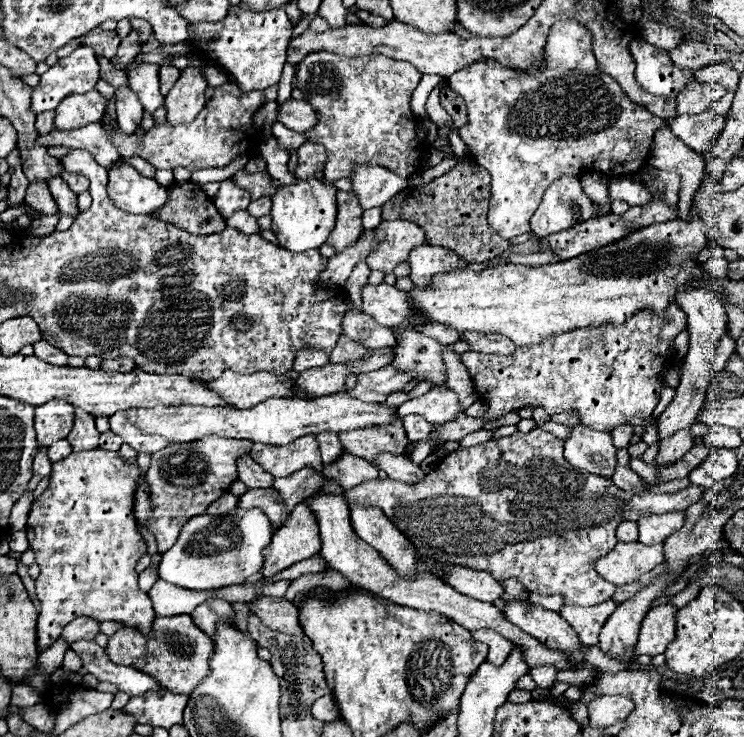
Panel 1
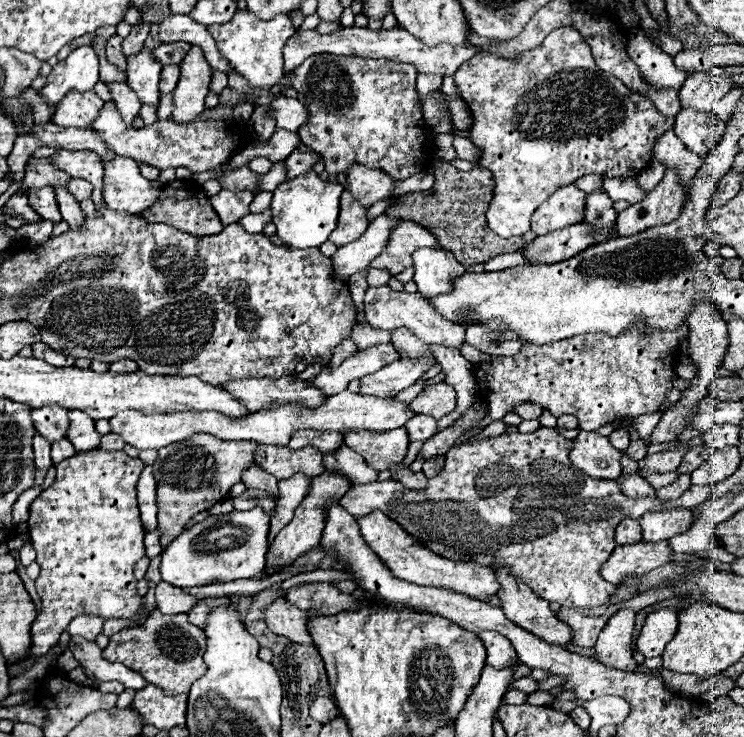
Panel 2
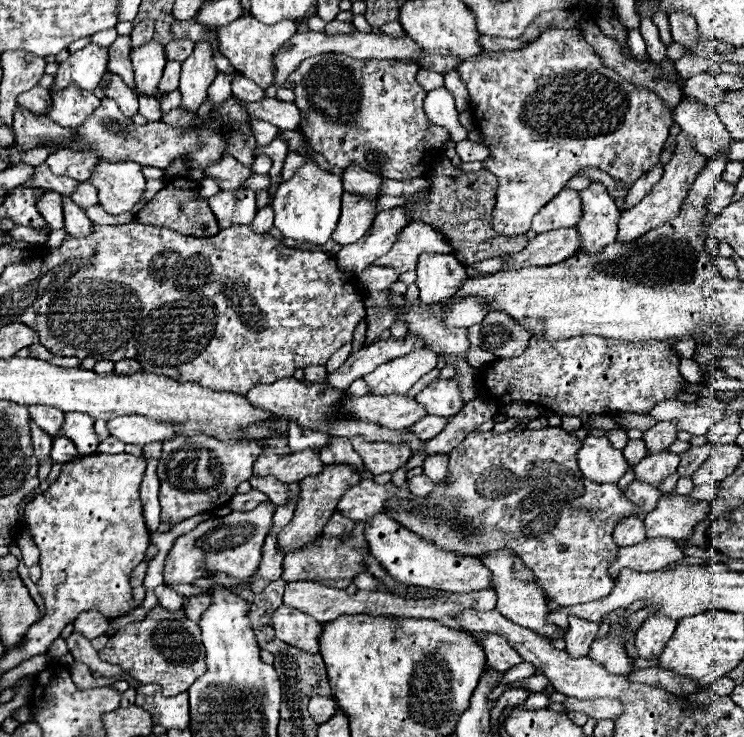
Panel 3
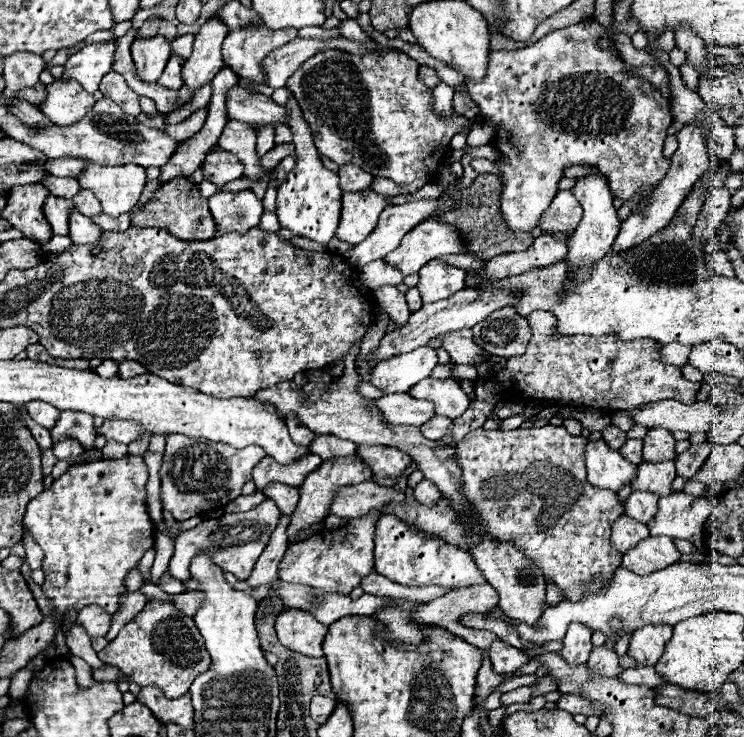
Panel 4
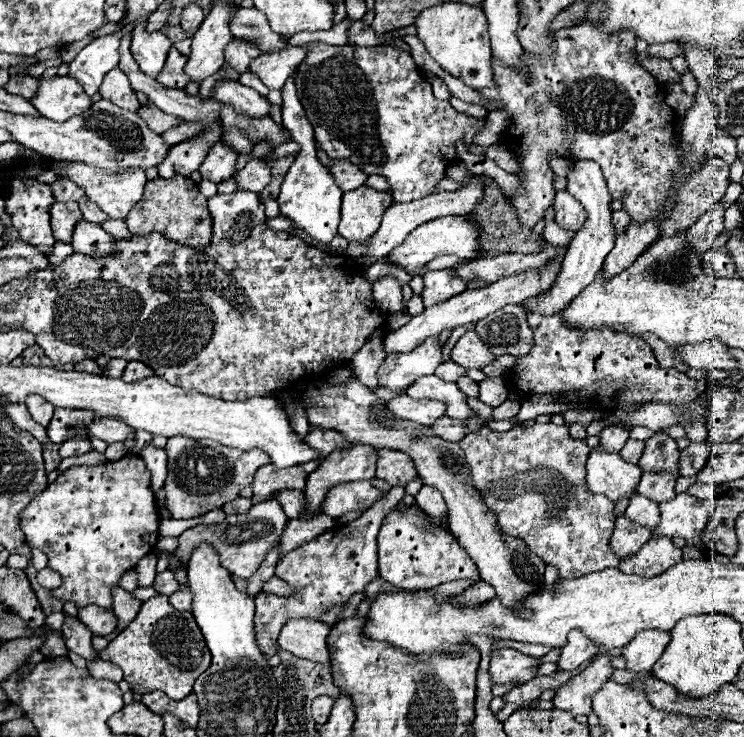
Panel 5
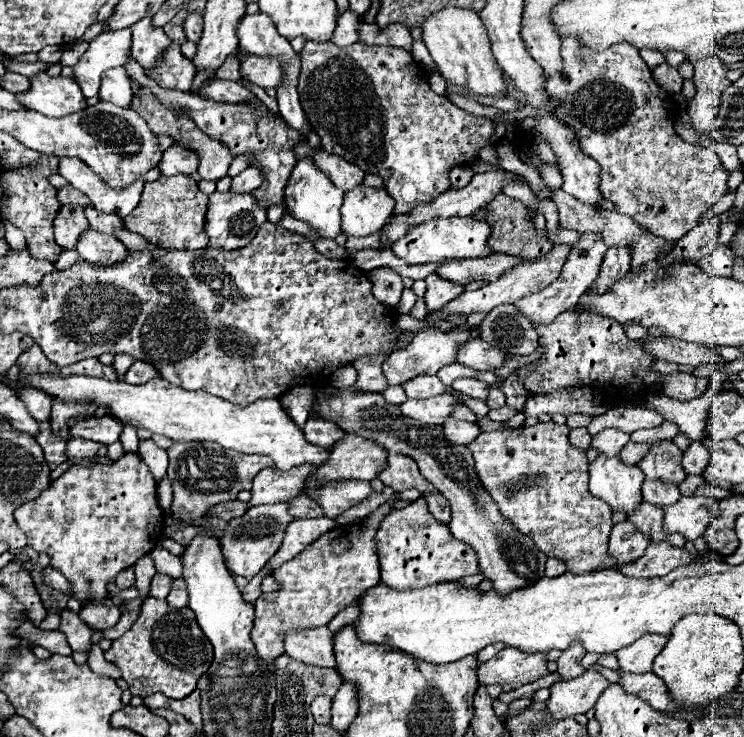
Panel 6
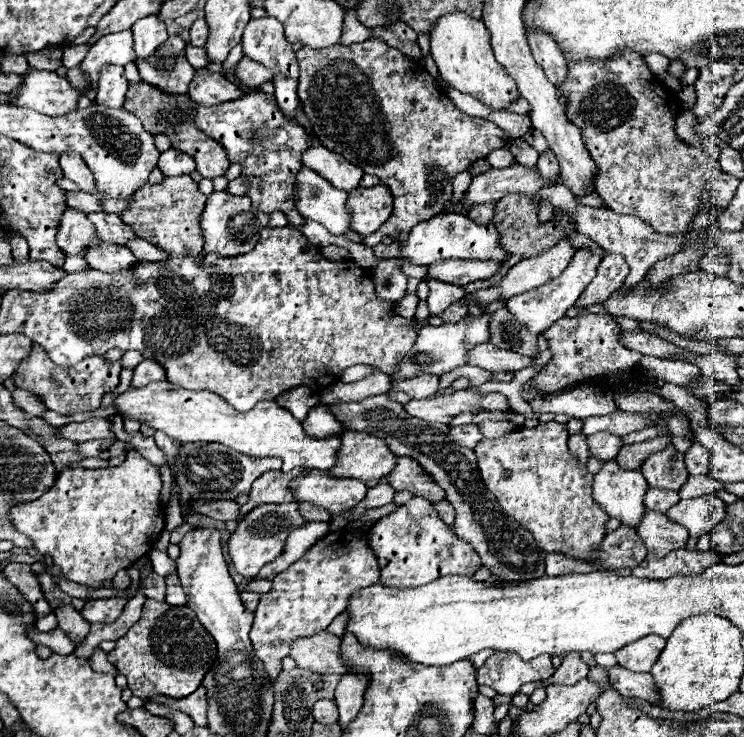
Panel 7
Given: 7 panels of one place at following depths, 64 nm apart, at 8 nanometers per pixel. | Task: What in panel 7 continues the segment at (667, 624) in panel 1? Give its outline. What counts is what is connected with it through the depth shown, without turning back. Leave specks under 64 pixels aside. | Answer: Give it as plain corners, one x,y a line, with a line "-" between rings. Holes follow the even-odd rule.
650,634
650,636
644,636
640,638
638,642
632,642
620,650
614,652
616,660
620,666
632,670
632,672
650,672
652,664
658,660
658,654
662,652
666,640
656,636
656,634

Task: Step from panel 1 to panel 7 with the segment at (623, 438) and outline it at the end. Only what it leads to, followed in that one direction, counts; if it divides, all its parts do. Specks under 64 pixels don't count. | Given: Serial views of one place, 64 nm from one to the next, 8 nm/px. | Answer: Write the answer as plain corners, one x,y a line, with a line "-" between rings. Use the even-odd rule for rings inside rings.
598,432
598,436
588,436
590,454
598,460
612,460
622,448
620,436
610,436
608,432

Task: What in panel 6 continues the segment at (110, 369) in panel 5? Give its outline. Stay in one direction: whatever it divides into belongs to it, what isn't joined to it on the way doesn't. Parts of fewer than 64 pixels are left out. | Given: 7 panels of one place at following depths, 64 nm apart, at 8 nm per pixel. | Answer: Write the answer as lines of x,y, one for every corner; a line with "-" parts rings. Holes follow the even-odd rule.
120,354
120,356
116,356
116,358
114,358
114,368
116,368
118,376
124,376
126,370
130,368
130,364
134,364
134,362
136,362
136,358
130,356
130,354

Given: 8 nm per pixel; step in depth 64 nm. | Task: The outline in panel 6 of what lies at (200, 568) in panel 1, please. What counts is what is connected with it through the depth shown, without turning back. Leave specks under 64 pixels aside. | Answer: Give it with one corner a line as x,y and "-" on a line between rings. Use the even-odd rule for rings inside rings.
260,504
260,506
248,508
248,512
244,516
230,520
228,528
222,534
218,530
204,530
200,526
188,526
188,528
184,528
184,542
182,542
182,546
186,546
196,534
212,532
220,540
220,548
222,548
222,554
224,554
228,570
232,570
236,576
252,578
278,552
276,548
280,548
280,544
284,540
284,534
286,534
286,528
294,520
296,518
288,512
288,504

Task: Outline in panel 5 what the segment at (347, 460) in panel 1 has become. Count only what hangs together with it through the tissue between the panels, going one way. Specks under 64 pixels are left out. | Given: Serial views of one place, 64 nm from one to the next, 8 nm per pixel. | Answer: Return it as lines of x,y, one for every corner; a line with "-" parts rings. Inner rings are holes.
310,426
310,432
304,438
304,442
308,446
312,446
314,450
322,452
324,456
328,456
330,452
334,452
338,448
346,448
348,446
348,440
342,434
338,434
332,428
318,428
318,426

